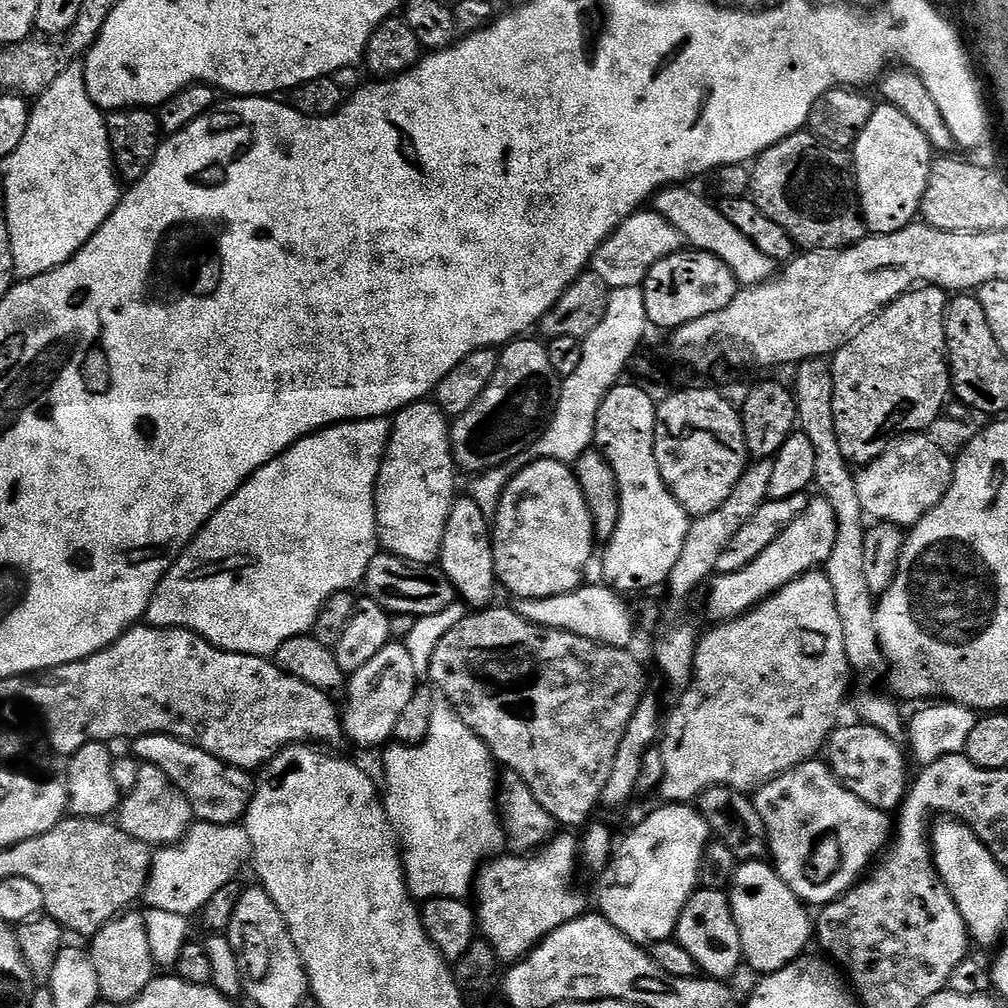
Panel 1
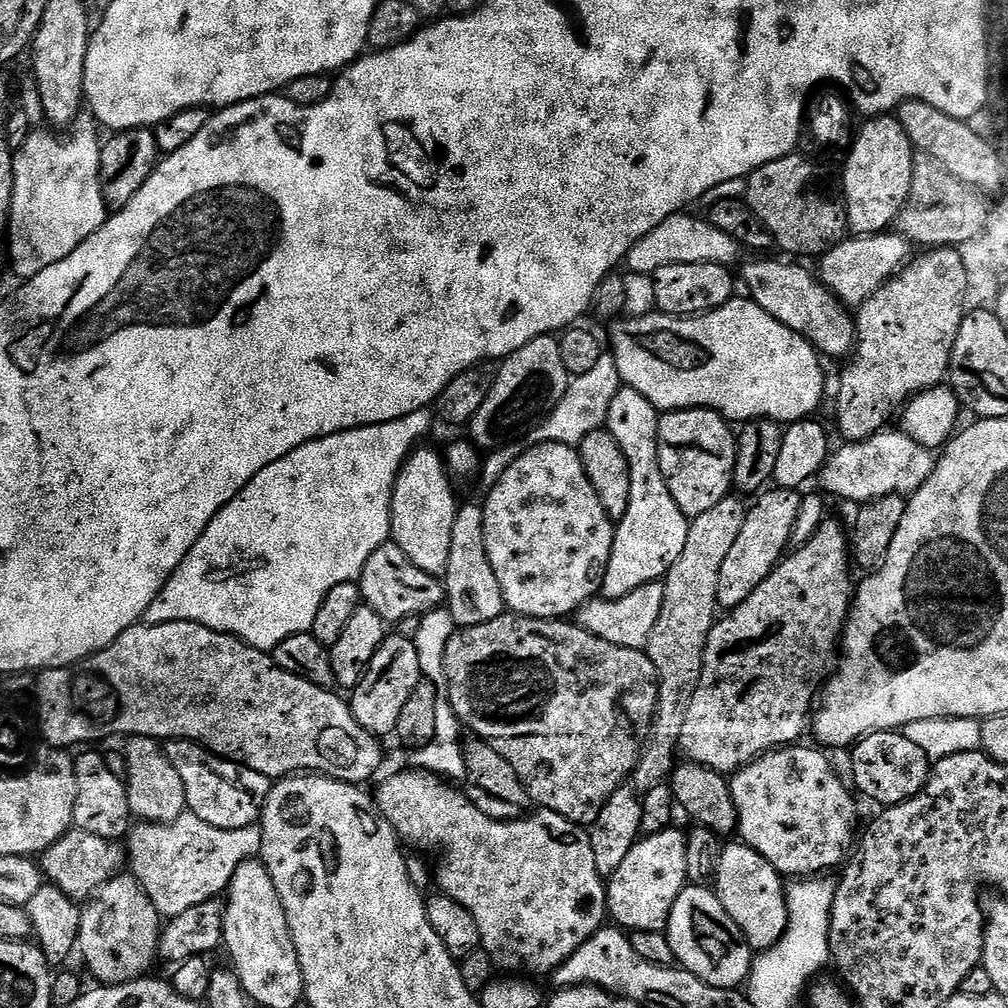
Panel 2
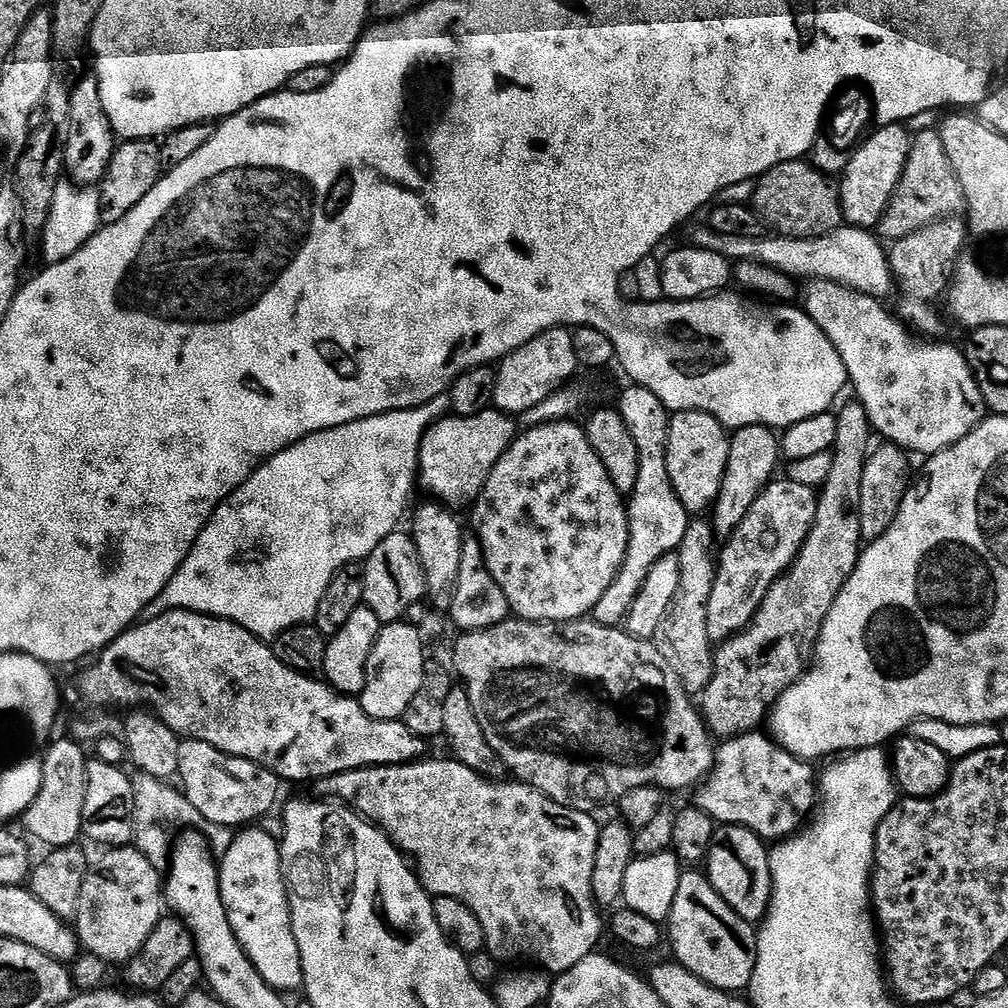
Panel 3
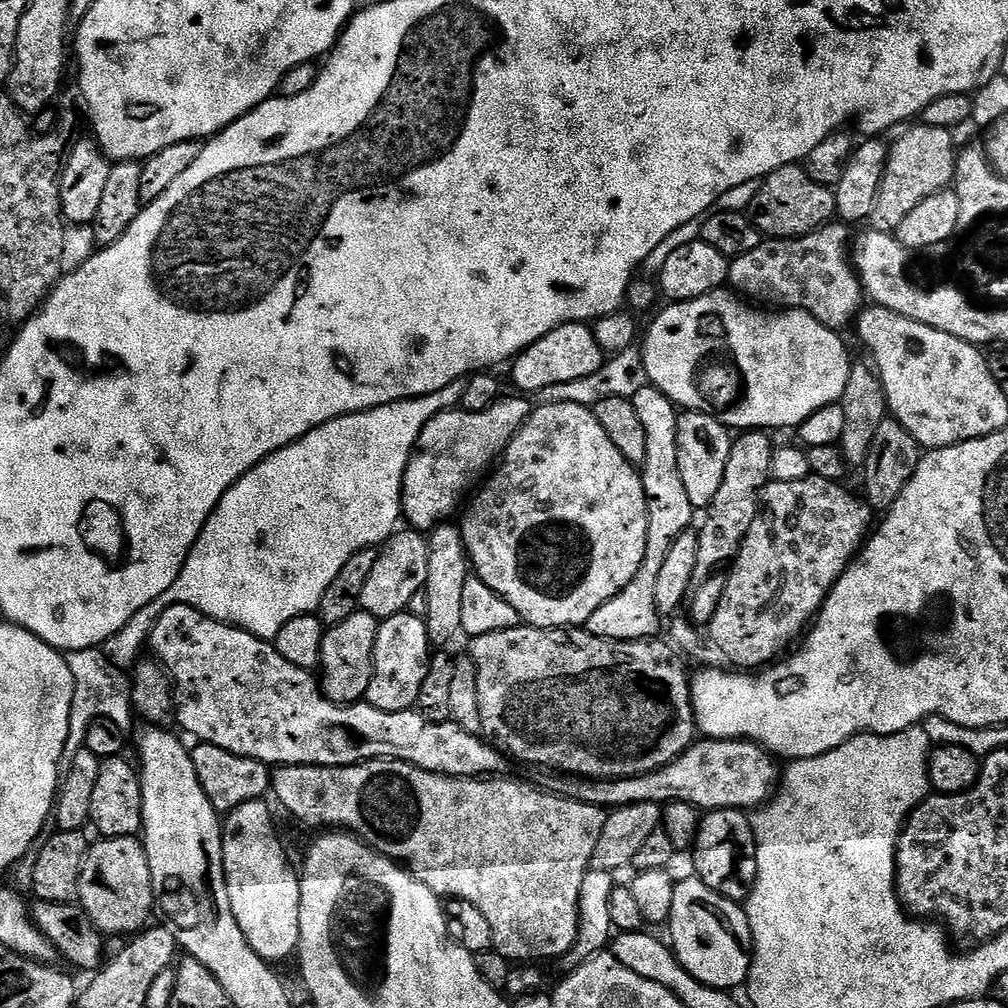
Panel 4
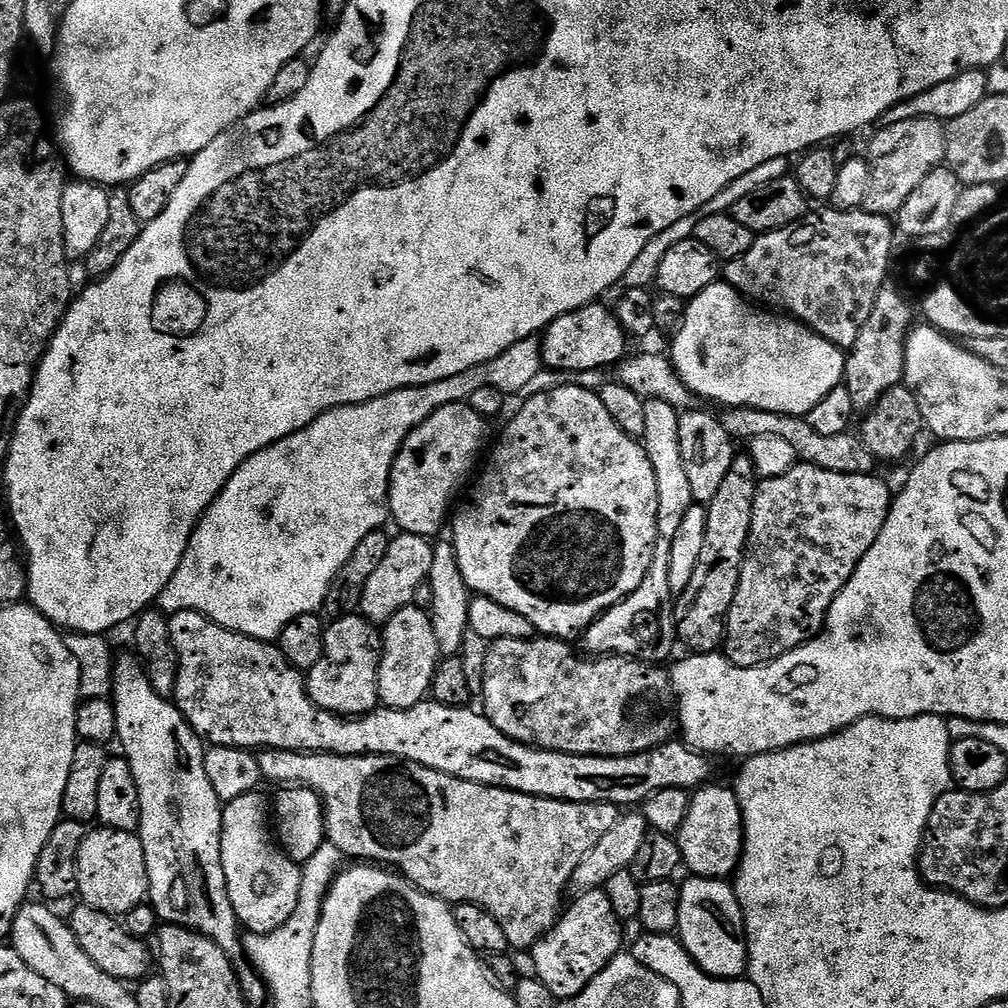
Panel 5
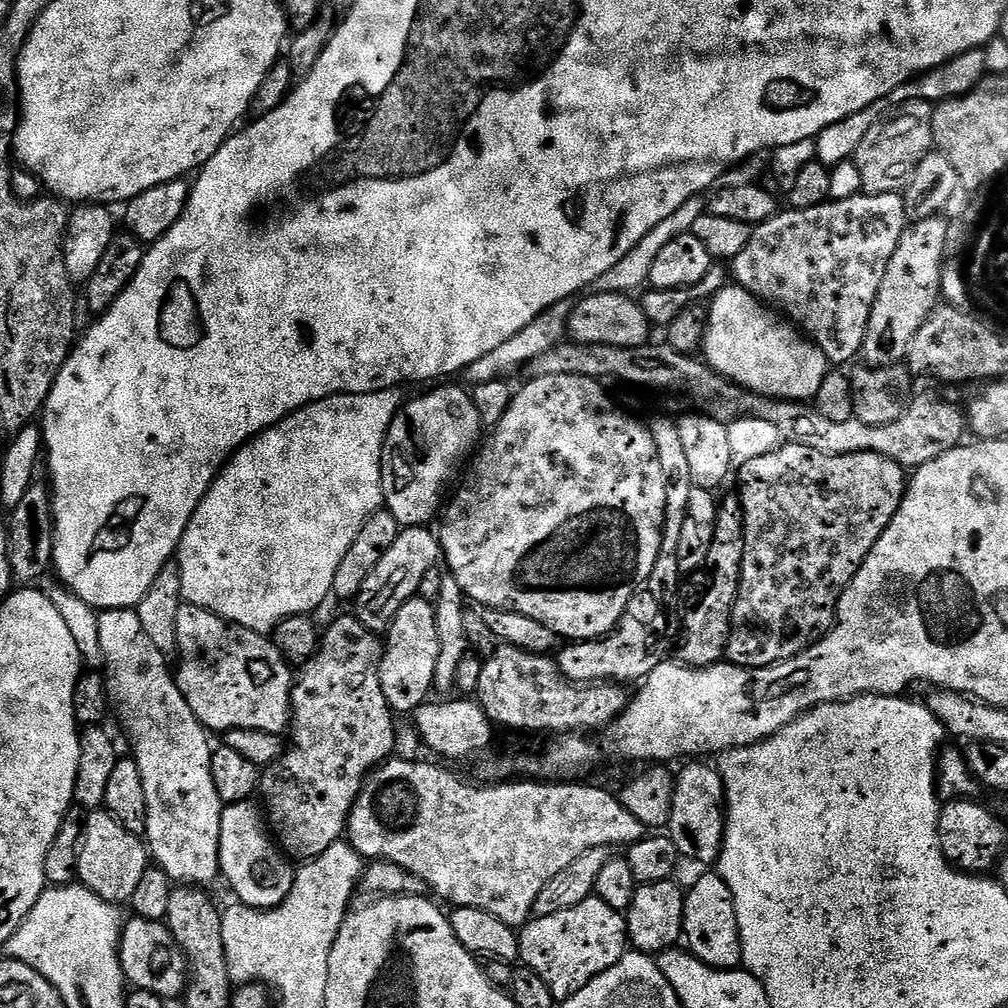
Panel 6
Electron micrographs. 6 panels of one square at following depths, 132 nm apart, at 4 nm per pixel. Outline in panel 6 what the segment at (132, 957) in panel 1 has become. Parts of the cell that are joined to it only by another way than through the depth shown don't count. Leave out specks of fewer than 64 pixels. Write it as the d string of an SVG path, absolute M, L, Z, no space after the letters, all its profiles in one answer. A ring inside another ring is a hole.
M92 810L84 821L84 833L80 839L78 854L78 880L98 898L117 906L131 901L142 882L142 876L150 867L150 853L145 841L137 833L126 830L106 810Z

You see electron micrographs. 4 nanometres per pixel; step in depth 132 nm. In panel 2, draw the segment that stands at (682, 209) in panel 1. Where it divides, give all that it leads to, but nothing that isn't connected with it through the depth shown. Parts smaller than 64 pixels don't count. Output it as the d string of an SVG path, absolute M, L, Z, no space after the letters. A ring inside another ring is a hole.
M752 258L744 268L744 284L748 287L747 295L766 314L778 318L790 330L794 330L800 336L804 336L817 352L828 356L847 357L856 346L856 322L853 313L845 305L841 304L835 296L832 295L825 284L821 284L815 275L812 276L803 268L803 263L792 262L796 264L787 264L784 260L764 260L768 258Z

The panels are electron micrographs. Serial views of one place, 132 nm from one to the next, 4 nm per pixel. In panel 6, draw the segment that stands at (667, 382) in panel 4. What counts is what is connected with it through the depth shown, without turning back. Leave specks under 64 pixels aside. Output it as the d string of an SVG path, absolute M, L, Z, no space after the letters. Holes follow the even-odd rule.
M735 282L725 286L707 305L702 359L719 376L725 376L733 384L757 392L759 396L774 396L777 400L815 401L818 386L822 386L822 378L826 378L830 371L826 354L822 354L817 344L793 327L783 315L770 310L769 305Z

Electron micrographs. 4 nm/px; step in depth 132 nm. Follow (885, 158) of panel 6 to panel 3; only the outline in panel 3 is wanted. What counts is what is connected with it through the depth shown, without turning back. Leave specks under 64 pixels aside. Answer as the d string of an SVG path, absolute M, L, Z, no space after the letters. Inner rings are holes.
M935 131L915 133L902 178L874 232L881 241L895 242L906 238L906 234L914 234L914 230L930 226L935 220L946 220L964 211L962 186L958 186L958 178L946 158L939 135Z

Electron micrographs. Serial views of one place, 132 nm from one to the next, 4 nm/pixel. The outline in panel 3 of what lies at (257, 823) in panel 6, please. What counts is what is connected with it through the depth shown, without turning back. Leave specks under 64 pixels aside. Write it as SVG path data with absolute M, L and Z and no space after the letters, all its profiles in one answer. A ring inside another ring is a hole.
M258 826L245 827L235 833L233 844L219 857L218 871L220 897L242 950L273 990L281 994L299 993L304 986L302 958L292 929L279 843Z

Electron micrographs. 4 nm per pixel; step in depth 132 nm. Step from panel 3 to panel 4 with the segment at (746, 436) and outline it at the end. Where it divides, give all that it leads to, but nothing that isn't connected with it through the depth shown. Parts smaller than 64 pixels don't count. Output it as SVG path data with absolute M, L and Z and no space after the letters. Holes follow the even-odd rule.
M744 430L733 439L722 487L706 510L705 516L708 517L705 518L704 525L698 528L698 563L694 566L692 590L686 601L687 615L697 626L712 623L714 610L718 610L718 602L722 602L722 594L726 590L732 562L740 553L746 534L750 534L754 518L760 513L760 495L770 483L772 474L770 458L774 441L768 436L771 435L764 430Z

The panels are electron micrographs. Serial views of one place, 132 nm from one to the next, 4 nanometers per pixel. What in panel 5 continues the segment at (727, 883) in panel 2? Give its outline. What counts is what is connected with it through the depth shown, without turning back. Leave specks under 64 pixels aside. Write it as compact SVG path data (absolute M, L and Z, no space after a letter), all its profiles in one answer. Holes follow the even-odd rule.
M709 782L691 793L686 822L676 832L680 859L692 876L707 880L728 880L735 877L744 856L744 819L735 787Z

